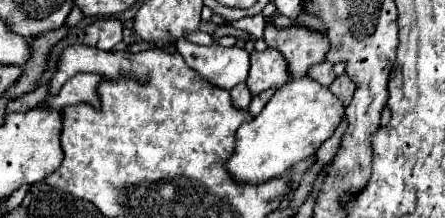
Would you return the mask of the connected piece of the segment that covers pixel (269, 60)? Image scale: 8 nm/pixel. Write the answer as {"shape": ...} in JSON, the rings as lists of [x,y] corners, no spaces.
{"shape":[[[276,49],[250,53],[250,75],[246,85],[252,95],[258,95],[270,87],[282,87],[288,79],[286,59]]]}

